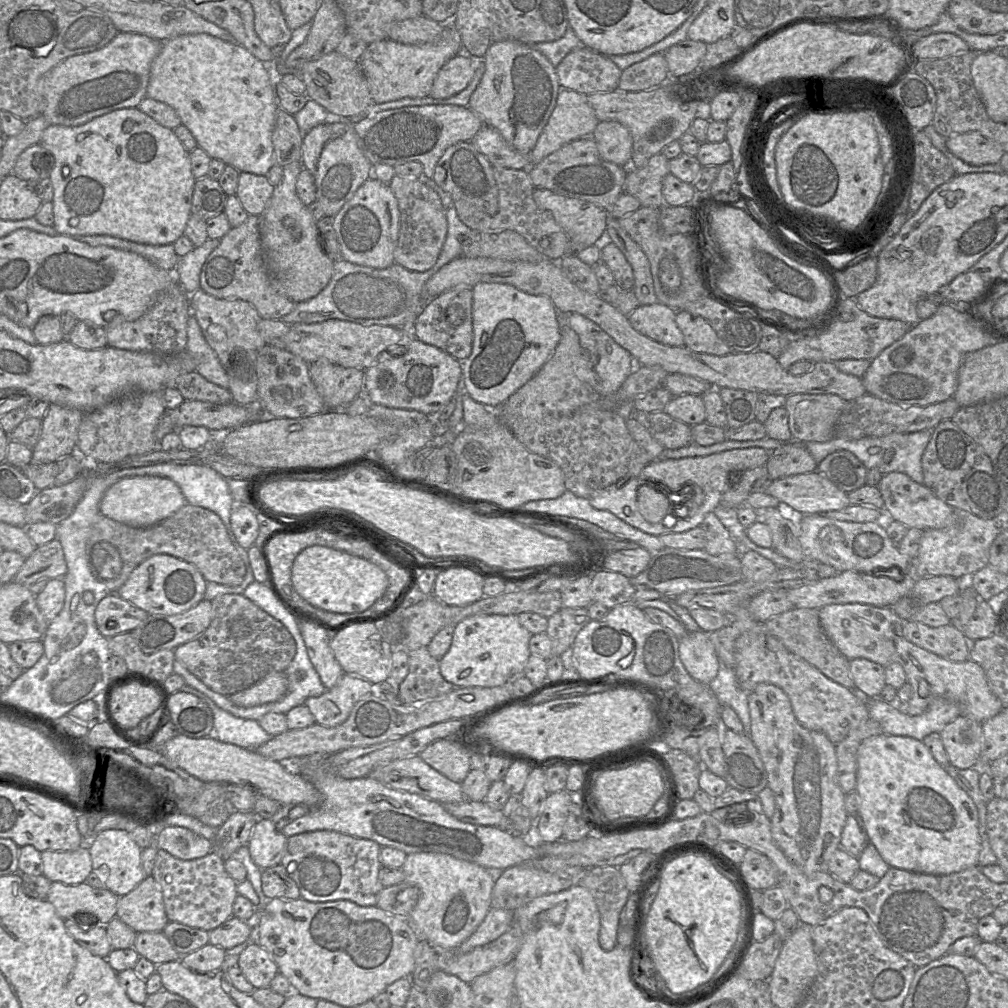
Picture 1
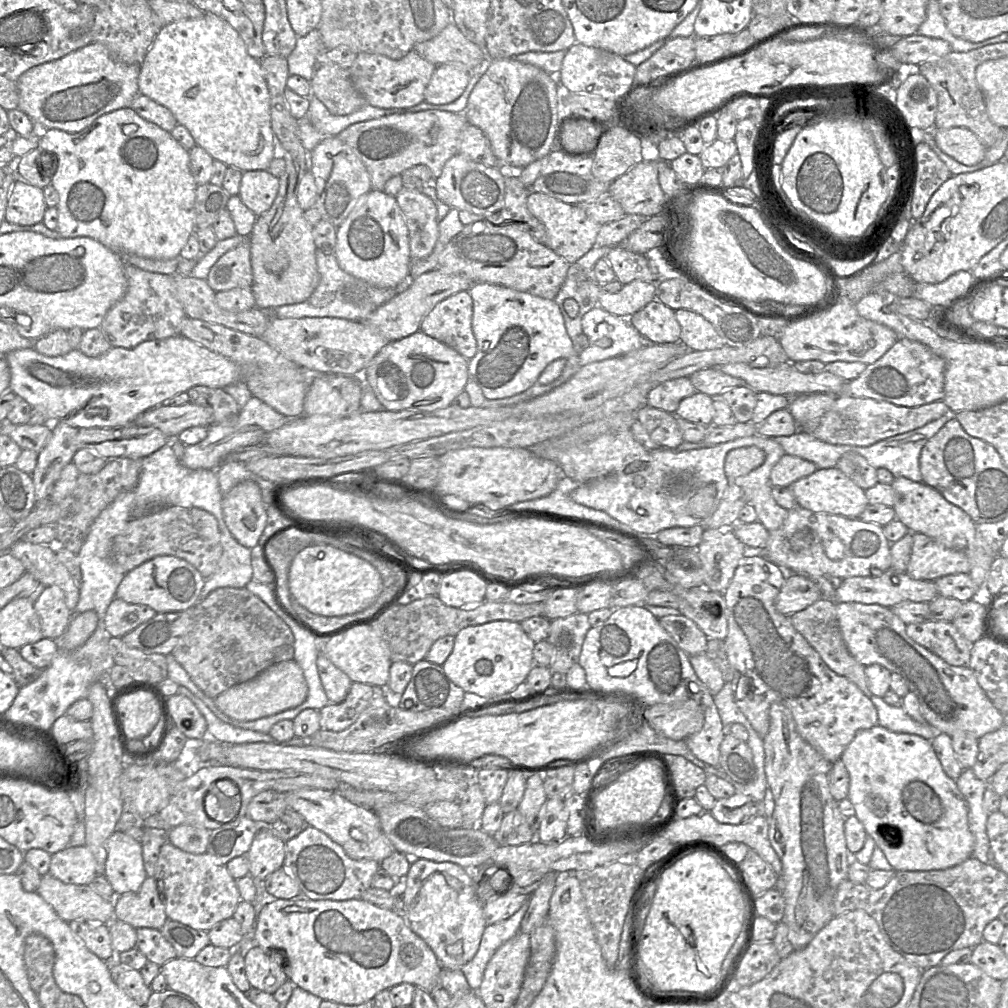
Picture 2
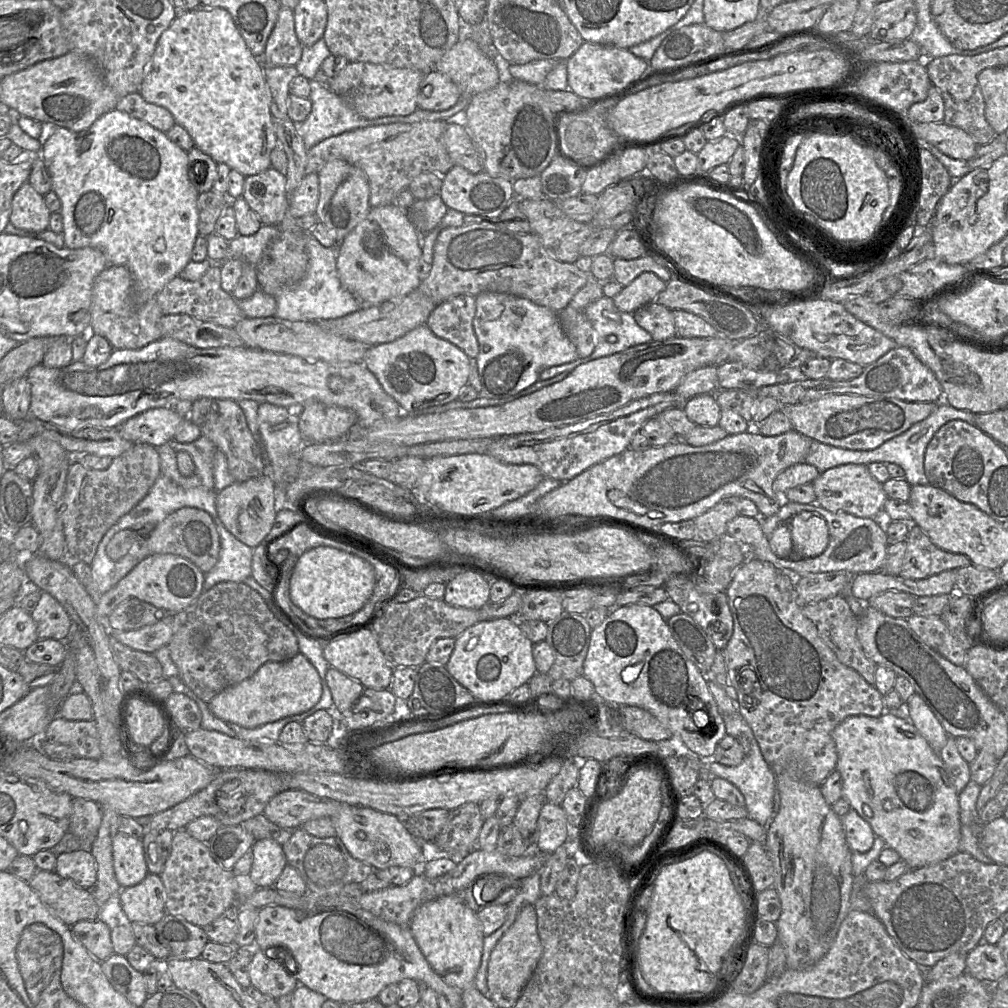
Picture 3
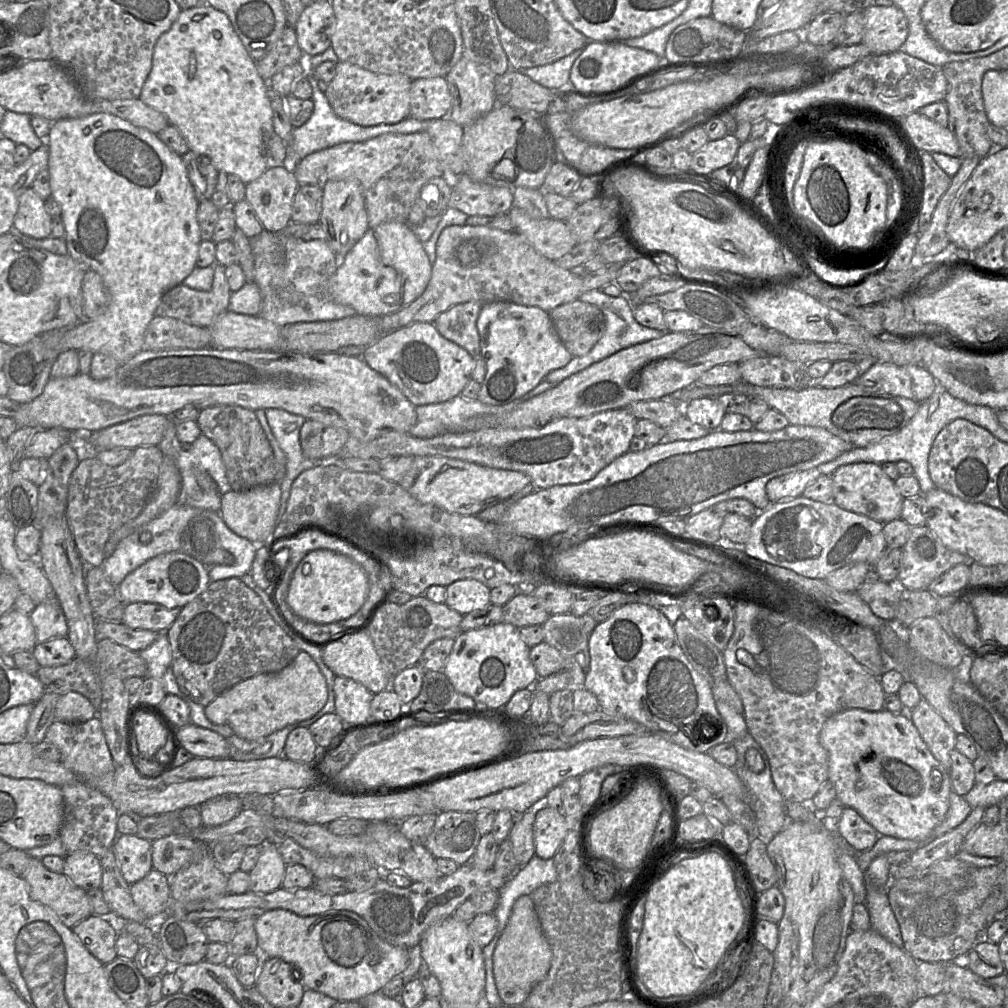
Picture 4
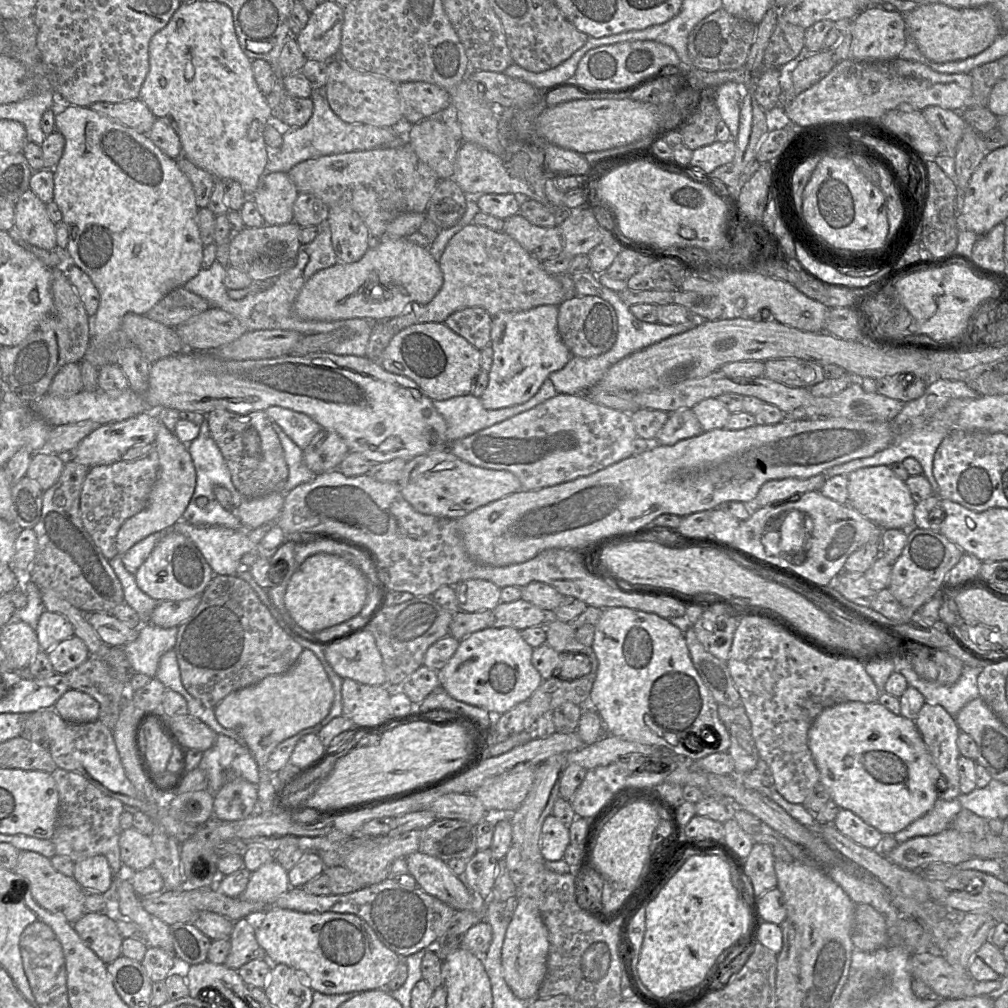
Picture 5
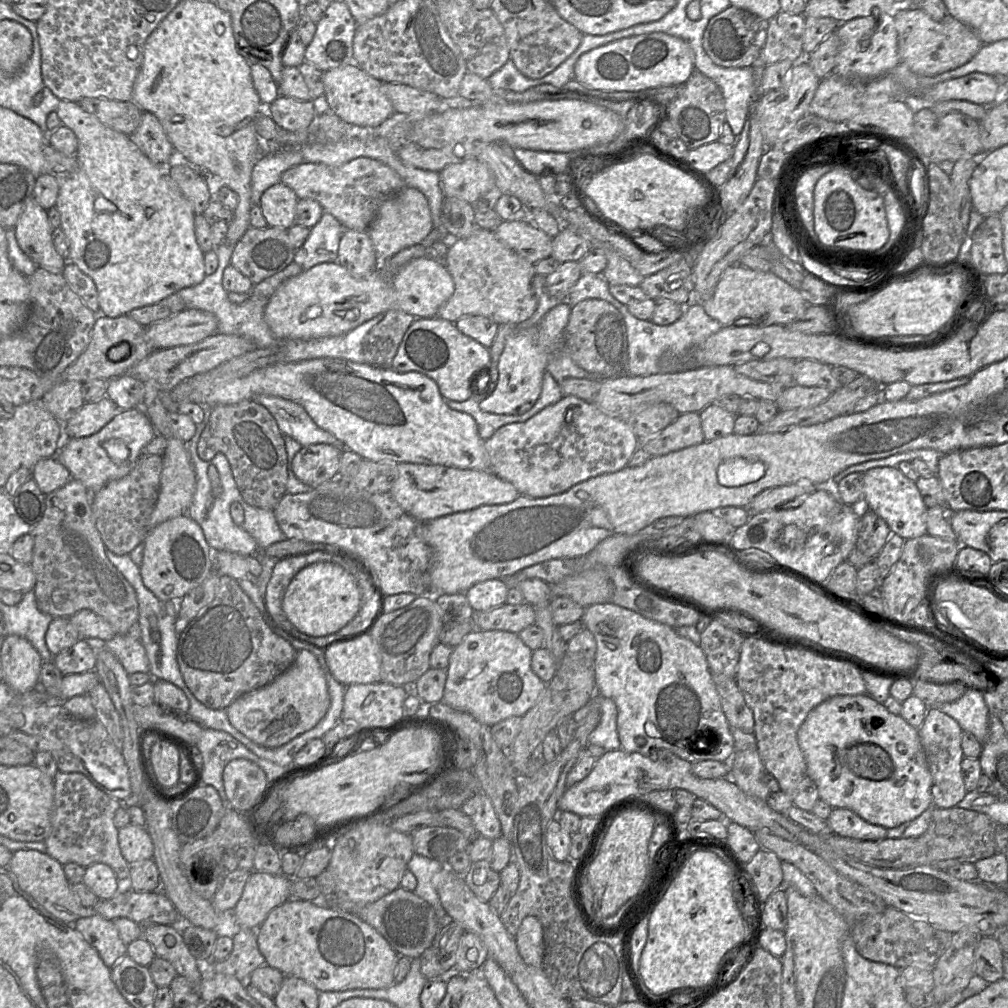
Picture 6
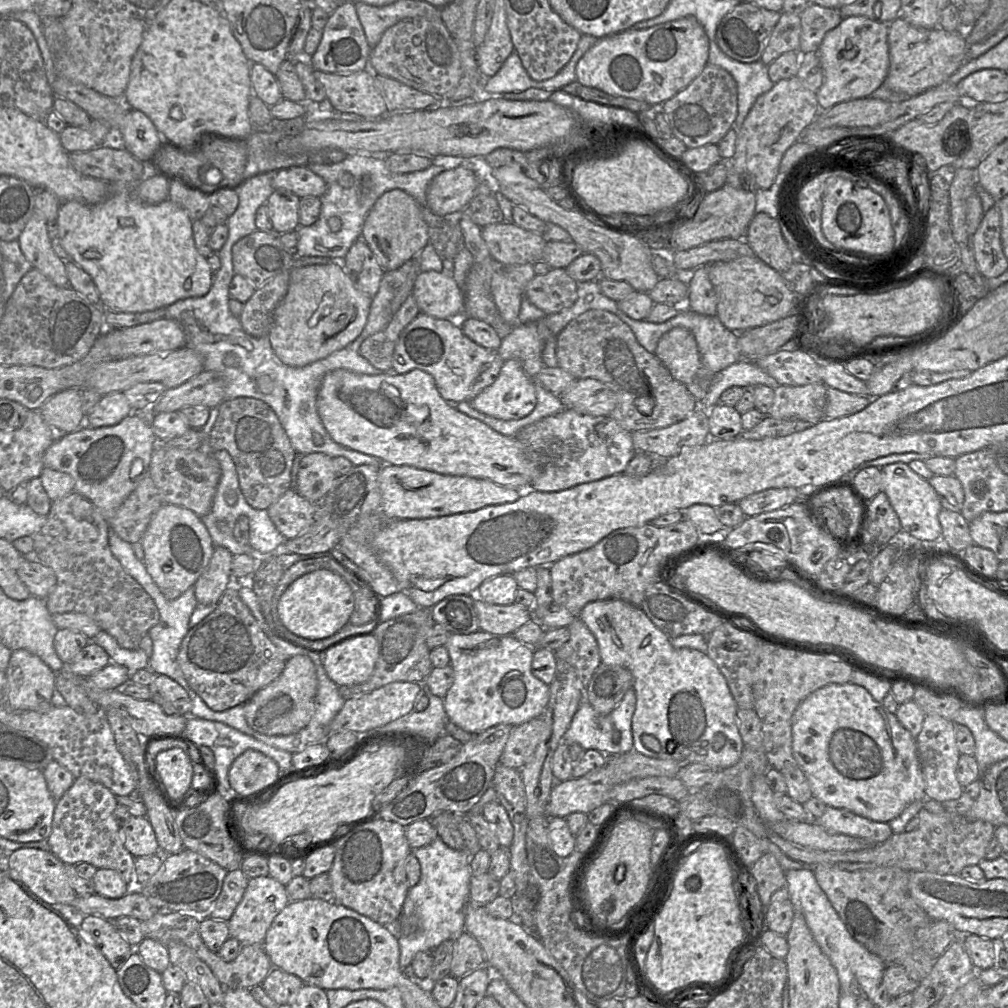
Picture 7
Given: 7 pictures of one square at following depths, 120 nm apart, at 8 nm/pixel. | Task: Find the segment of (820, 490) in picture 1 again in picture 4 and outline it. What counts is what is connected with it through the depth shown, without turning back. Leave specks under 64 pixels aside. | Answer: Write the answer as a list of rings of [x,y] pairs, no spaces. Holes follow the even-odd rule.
[[[854,463],[838,467],[831,475],[833,481],[832,502],[844,510],[887,523],[899,519],[904,497],[896,489],[894,480],[889,478],[876,463]]]

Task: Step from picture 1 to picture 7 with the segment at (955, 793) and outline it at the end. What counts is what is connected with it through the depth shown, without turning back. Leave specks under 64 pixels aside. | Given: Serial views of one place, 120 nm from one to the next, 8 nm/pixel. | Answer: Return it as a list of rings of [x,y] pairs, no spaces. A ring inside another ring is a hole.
[[[829,684],[808,695],[792,718],[792,754],[807,778],[812,796],[826,806],[847,809],[875,822],[888,823],[912,802],[926,798],[925,780],[916,749],[916,739],[895,714],[888,712],[862,686]]]

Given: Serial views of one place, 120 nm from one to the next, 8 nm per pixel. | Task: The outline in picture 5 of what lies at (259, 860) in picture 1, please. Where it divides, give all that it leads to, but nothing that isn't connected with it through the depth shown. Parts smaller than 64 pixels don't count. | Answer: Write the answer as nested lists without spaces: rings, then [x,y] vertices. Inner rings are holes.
[[[272,860],[251,872],[241,897],[251,902],[271,903],[290,888],[288,871],[276,860]]]

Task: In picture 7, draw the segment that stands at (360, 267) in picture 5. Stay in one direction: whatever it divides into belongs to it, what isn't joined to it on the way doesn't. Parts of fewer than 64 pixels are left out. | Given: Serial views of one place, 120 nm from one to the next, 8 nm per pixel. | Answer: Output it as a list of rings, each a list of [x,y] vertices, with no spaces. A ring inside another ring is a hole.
[[[341,262],[293,267],[288,290],[274,311],[268,336],[276,356],[291,367],[304,367],[329,356],[362,332],[372,298],[359,291]],[[419,271],[412,296],[421,313],[438,319],[462,317],[464,310],[462,287],[447,271]]]

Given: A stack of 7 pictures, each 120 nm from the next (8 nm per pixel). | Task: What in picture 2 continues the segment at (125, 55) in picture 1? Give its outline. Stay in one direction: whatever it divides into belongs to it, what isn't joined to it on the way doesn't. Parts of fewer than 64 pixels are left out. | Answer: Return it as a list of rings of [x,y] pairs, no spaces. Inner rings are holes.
[[[93,42],[23,73],[17,81],[18,110],[25,113],[37,127],[80,132],[100,116],[130,106],[139,94],[140,66],[117,60],[105,45]]]

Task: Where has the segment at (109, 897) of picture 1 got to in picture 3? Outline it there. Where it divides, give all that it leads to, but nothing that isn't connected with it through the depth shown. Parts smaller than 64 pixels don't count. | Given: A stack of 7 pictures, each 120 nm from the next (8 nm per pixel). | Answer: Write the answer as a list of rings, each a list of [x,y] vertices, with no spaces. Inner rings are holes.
[[[36,870],[28,882],[44,905],[69,927],[84,919],[98,919],[99,906],[88,888],[55,871]]]

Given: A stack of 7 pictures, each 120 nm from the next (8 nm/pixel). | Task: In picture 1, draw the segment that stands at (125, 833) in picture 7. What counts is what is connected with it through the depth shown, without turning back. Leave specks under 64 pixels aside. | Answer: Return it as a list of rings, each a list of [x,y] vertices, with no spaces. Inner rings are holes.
[[[116,829],[105,830],[84,845],[88,845],[92,868],[103,877],[105,888],[118,897],[128,894],[146,878],[141,860],[142,849],[132,840],[130,833]]]

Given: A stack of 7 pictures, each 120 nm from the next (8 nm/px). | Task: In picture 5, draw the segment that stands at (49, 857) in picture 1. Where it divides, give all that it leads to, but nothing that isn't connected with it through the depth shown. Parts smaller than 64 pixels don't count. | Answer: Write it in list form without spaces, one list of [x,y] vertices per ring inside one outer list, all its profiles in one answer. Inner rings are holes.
[[[103,855],[88,857],[75,862],[73,878],[84,890],[106,894],[114,881],[114,874]]]

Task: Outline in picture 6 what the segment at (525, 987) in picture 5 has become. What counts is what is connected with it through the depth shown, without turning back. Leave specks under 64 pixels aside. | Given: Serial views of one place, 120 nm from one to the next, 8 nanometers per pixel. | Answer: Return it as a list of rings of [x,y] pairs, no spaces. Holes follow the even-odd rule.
[[[525,917],[515,935],[515,941],[519,954],[526,964],[543,967],[543,928],[538,918]]]

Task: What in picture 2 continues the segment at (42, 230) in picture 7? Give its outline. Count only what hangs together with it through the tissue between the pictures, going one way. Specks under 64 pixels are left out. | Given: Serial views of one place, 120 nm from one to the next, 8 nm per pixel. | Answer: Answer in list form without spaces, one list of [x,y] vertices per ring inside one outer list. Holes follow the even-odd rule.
[[[16,179],[8,196],[4,219],[9,223],[30,226],[42,222],[46,209],[43,190]]]

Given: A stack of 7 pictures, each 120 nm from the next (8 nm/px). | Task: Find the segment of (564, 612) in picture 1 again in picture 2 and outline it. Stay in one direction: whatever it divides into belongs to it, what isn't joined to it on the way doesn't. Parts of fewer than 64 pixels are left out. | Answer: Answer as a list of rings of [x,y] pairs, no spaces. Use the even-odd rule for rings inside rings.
[[[576,612],[573,615],[551,620],[547,641],[553,646],[552,673],[567,673],[578,663],[582,645],[591,624],[587,614]]]

